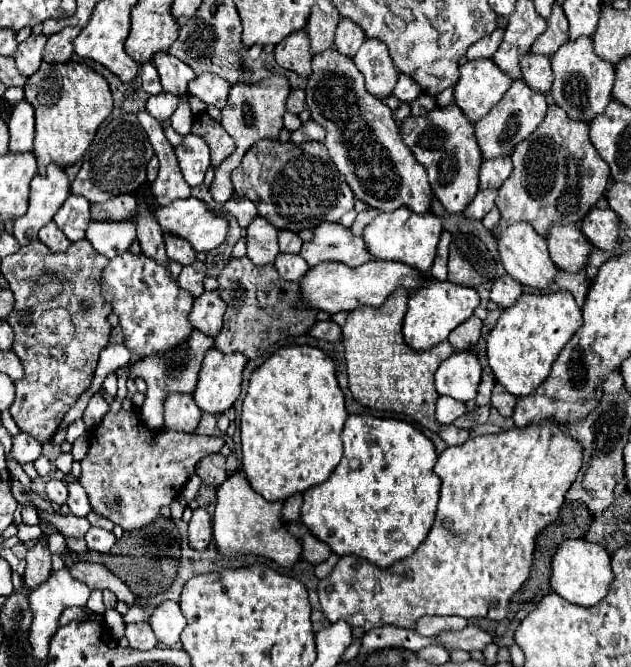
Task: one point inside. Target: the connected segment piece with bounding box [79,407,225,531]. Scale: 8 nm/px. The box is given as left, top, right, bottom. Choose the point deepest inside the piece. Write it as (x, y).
(131, 471)

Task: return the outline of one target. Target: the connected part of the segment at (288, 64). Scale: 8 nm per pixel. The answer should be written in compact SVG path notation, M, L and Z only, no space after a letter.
M297 31L287 35L277 47L275 47L275 61L301 77L311 75L311 59L313 53L309 51L309 39L305 31Z

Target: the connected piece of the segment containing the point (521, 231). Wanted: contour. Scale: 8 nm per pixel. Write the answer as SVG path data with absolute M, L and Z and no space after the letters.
M515 223L511 227L499 229L497 245L499 245L499 255L501 255L501 261L503 261L505 271L511 277L515 277L519 283L543 291L543 289L547 289L555 281L557 267L555 267L555 263L549 257L545 237L537 235L533 231L533 227L529 227L529 223Z

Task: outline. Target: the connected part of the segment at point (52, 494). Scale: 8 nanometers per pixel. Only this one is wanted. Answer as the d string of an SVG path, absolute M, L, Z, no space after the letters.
M49 479L47 481L47 497L57 503L57 505L63 505L67 501L67 485L65 481L59 481L59 479Z

